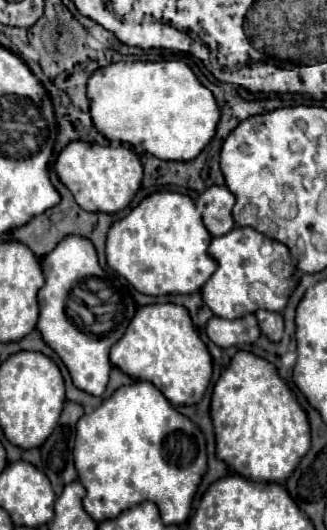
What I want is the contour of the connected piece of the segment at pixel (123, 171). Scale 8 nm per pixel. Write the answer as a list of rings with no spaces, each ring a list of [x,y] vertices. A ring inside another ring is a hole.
[[[71,141],[63,147],[55,161],[57,175],[61,183],[69,187],[73,193],[75,201],[79,207],[85,211],[103,211],[103,213],[117,213],[125,209],[137,189],[141,187],[143,179],[143,167],[137,157],[129,147],[125,145],[97,145],[97,143],[87,143],[87,141]]]

